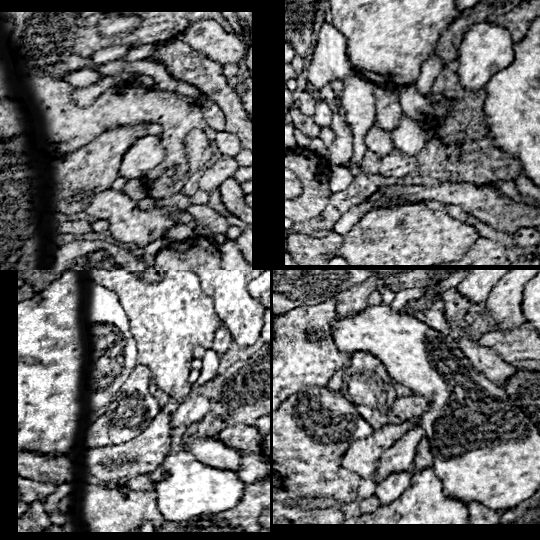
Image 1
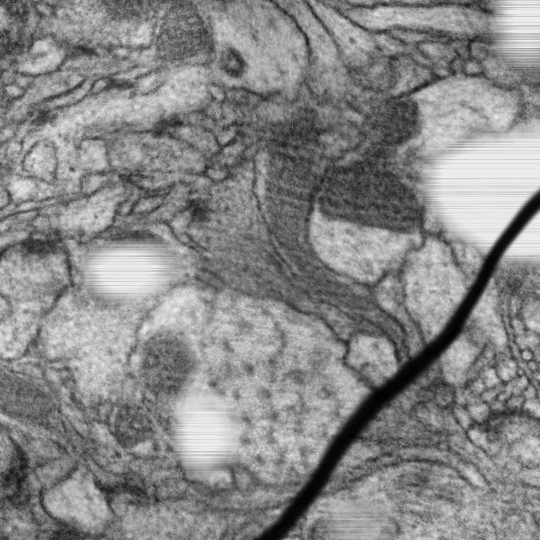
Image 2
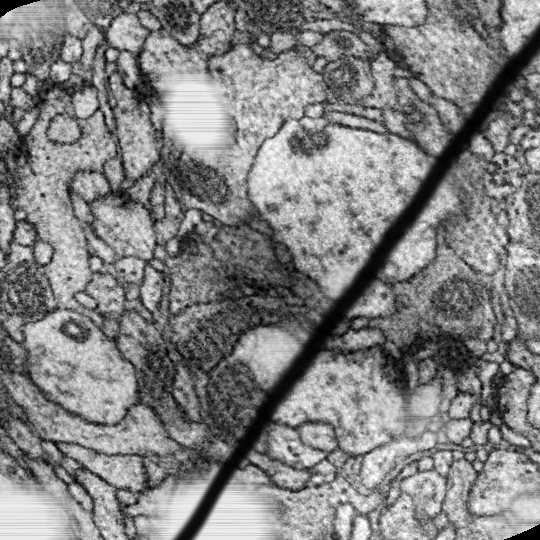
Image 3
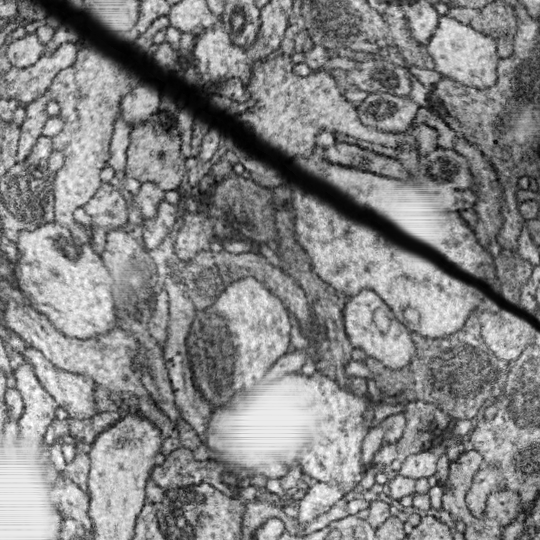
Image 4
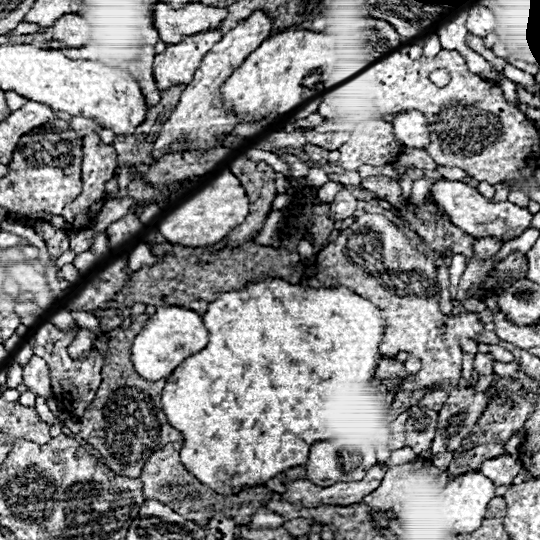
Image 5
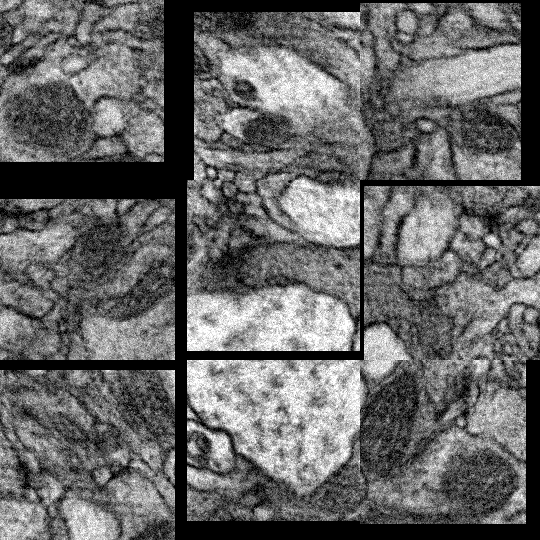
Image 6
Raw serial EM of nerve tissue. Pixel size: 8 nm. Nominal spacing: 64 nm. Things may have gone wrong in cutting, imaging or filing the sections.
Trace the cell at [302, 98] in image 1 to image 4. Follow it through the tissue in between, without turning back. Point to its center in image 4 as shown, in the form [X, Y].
[399, 486]

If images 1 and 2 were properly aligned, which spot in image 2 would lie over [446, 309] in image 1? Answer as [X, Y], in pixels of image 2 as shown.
[383, 71]

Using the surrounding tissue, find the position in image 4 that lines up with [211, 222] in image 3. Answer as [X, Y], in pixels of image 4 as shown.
[236, 170]

